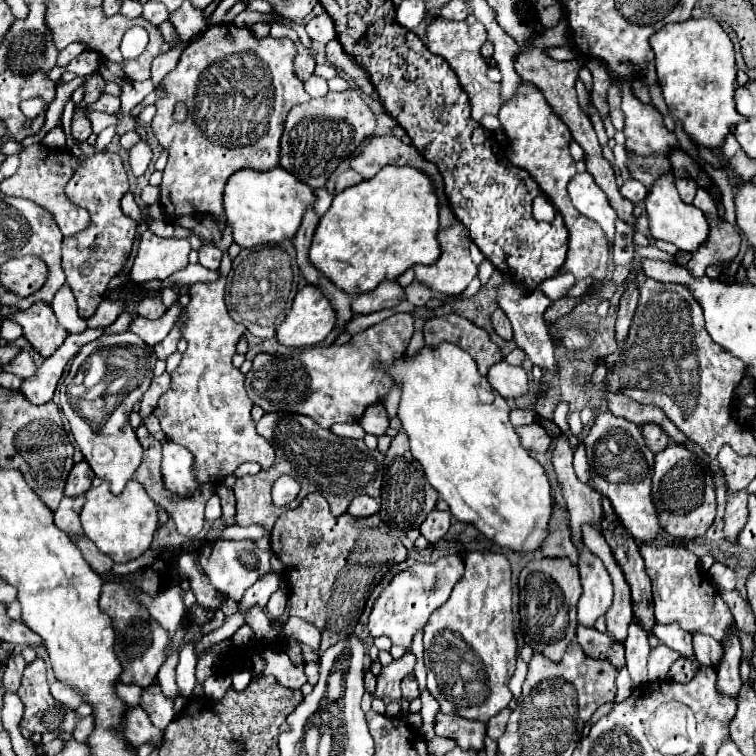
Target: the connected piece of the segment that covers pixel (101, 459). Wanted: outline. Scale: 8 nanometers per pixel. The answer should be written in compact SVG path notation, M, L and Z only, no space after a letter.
M130 331L102 335L80 349L64 379L64 387L60 389L60 407L80 451L96 477L110 483L114 495L124 491L126 483L142 463L142 445L128 423L128 415L150 385L156 359L154 349Z

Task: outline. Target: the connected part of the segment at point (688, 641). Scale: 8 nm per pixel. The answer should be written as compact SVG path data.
M656 623L652 627L652 633L660 639L662 645L678 651L682 657L686 659L694 659L694 651L692 651L692 637L688 631L682 631L682 627L678 627L678 623L668 623L668 625L660 625Z

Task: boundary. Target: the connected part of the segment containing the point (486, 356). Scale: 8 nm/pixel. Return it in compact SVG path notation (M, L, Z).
M444 315L428 319L424 323L424 341L428 347L436 347L442 341L460 345L478 363L478 371L482 375L486 375L494 363L502 361L502 353L498 345L490 341L488 333L460 315Z

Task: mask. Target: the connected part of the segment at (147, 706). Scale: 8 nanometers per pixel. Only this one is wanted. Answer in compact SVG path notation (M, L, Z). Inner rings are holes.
M152 683L150 687L144 689L144 693L142 693L142 697L140 697L140 707L148 713L152 725L158 727L158 729L162 729L162 731L168 727L168 723L170 723L170 721L174 719L174 715L176 715L174 699L162 695L158 683Z

